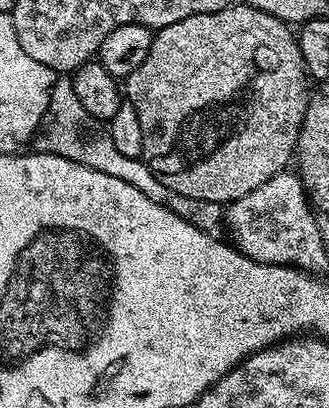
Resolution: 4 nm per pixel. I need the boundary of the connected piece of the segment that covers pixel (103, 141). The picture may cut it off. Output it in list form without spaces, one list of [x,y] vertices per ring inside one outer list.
[[[54,79],[51,98],[49,99],[49,109],[45,112],[43,121],[43,136],[45,132],[44,151],[53,152],[57,156],[62,156],[68,160],[91,166],[100,172],[111,174],[111,178],[119,178],[122,182],[135,186],[135,190],[143,190],[143,194],[147,194],[147,198],[151,198],[160,204],[168,204],[172,212],[179,214],[187,222],[191,222],[196,228],[203,230],[209,236],[220,237],[222,235],[222,205],[215,202],[203,202],[195,198],[187,198],[183,194],[170,192],[167,186],[163,186],[163,182],[159,182],[159,178],[145,164],[144,159],[136,160],[135,158],[127,158],[127,154],[119,154],[119,150],[115,150],[115,146],[108,134],[93,136],[90,140],[85,140],[85,136],[81,131],[84,130],[85,123],[89,119],[87,110],[83,110],[79,97],[75,95],[75,86],[72,79]]]

